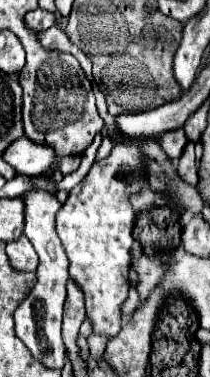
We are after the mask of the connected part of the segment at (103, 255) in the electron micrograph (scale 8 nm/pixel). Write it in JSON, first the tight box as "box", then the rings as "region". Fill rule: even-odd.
{"box":[56,143,146,337],"region":[[[116,143],[112,153],[106,159],[100,159],[92,165],[90,173],[82,183],[78,183],[70,193],[66,203],[60,207],[56,215],[56,233],[66,249],[70,259],[70,279],[78,283],[86,297],[86,319],[92,323],[94,333],[114,337],[120,331],[120,305],[126,301],[130,291],[128,267],[130,267],[130,245],[132,245],[132,229],[134,229],[134,209],[130,203],[130,195],[138,195],[146,187],[146,159],[142,159],[142,151],[138,151],[138,143]]]}

